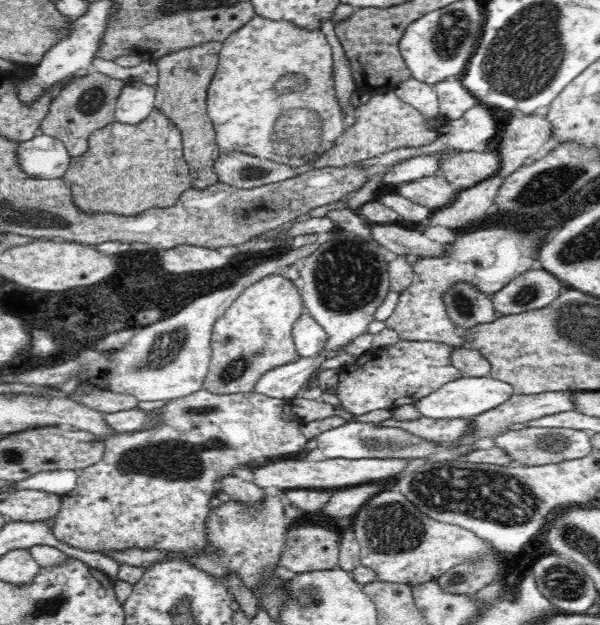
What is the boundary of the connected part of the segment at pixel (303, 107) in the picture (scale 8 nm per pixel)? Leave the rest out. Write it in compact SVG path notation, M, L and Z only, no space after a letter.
M255 16L243 28L233 32L227 38L227 41L223 42L221 52L218 54L219 68L217 68L217 72L215 72L212 82L209 84L206 100L207 114L212 120L216 132L217 145L219 145L221 152L239 151L297 169L304 168L305 164L314 163L314 160L318 159L324 152L335 148L338 139L344 132L347 132L348 128L351 128L351 115L343 116L343 108L340 108L337 103L335 83L332 77L333 57L331 49L322 30L306 32L290 22L284 22L283 20L275 22L266 20L261 16Z

